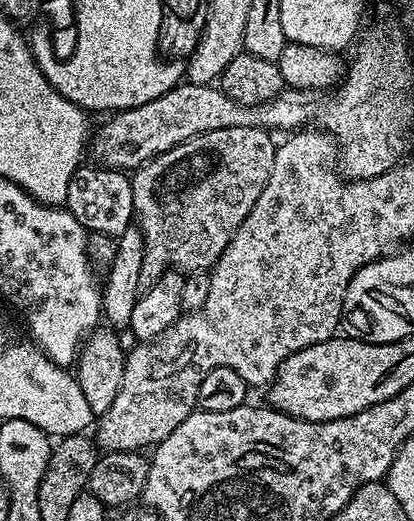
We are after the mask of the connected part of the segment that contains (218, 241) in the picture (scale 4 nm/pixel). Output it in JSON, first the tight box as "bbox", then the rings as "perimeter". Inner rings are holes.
{"bbox":[131,127,277,285],"perimeter":[[[225,127],[217,131],[205,131],[196,137],[190,137],[185,143],[157,155],[151,161],[148,161],[142,169],[134,170],[131,177],[131,186],[133,187],[133,207],[135,208],[135,217],[137,226],[143,233],[144,237],[144,263],[142,265],[142,282],[155,285],[159,276],[166,269],[177,269],[184,274],[202,273],[210,271],[215,266],[217,259],[225,251],[225,247],[233,239],[233,235],[245,223],[249,211],[253,211],[253,203],[261,196],[261,191],[265,191],[265,183],[269,183],[269,171],[273,171],[273,159],[277,141],[268,130],[258,129],[257,127]]]}

